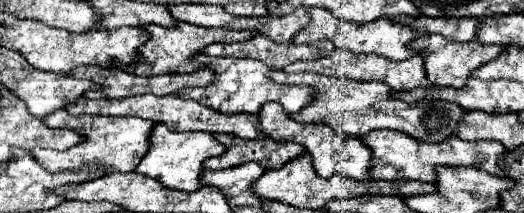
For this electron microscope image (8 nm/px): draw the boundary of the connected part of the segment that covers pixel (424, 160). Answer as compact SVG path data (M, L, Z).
M394 130L370 132L368 136L362 138L362 142L368 144L372 150L372 170L370 170L372 180L422 180L436 184L436 166L454 166L454 168L470 166L470 168L480 168L492 176L508 178L498 166L498 158L506 154L506 148L502 148L502 144L498 142L488 142L488 140L464 142L458 140L458 136L450 136L440 144L422 144Z

